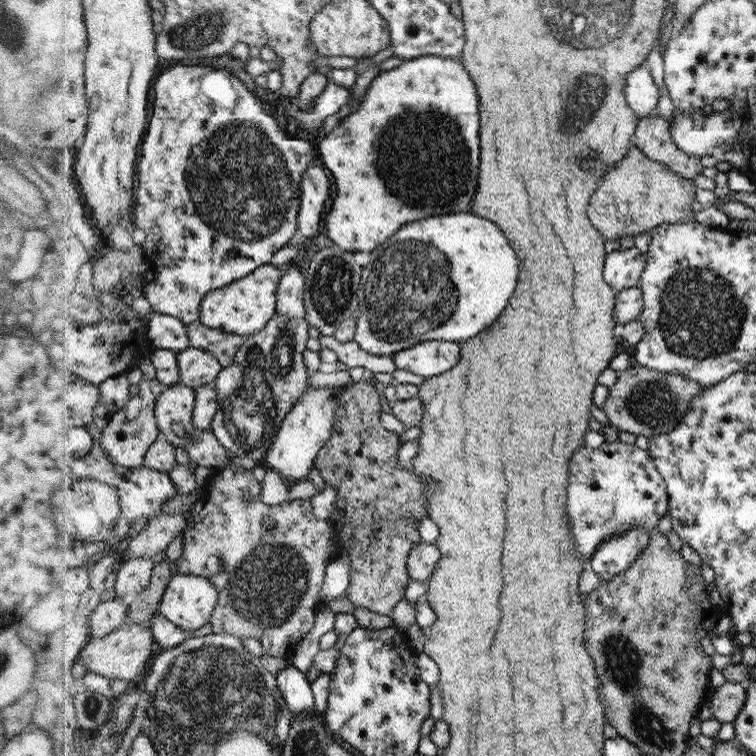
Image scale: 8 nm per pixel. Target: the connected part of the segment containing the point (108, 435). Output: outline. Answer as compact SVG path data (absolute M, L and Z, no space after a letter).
M157 377L152 380L142 379L139 385L140 394L133 395L124 410L112 414L110 424L103 429L104 450L116 464L128 466L128 468L146 466L150 448L163 437L158 424L157 402L165 392L166 386Z

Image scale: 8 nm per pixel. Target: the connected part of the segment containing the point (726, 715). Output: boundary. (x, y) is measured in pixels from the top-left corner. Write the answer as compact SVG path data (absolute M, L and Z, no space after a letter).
M727 681L711 694L712 718L723 723L734 723L746 706L747 690L744 683Z

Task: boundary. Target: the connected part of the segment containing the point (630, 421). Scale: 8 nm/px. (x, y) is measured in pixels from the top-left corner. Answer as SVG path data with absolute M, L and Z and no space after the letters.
M636 366L618 372L616 382L609 390L610 395L604 402L603 411L611 426L636 436L643 434L647 438L652 438L670 432L676 425L680 425L692 400L703 390L703 387L684 376Z

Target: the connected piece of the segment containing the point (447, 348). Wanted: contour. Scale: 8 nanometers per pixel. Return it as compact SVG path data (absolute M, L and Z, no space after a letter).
M429 340L395 352L393 360L396 368L426 379L441 376L455 368L459 364L461 351L459 343Z

